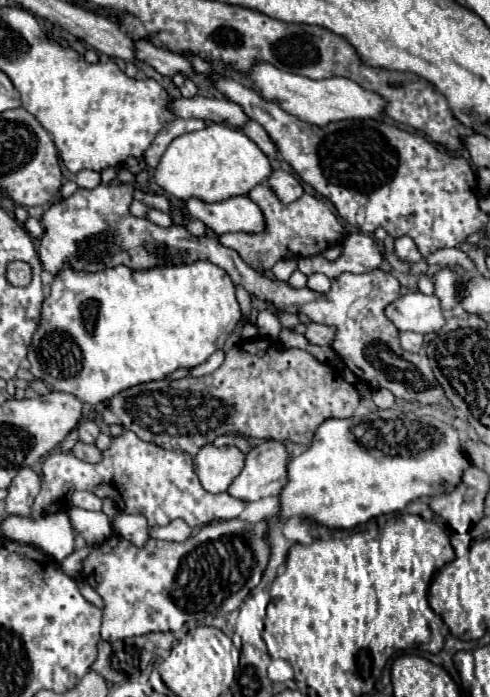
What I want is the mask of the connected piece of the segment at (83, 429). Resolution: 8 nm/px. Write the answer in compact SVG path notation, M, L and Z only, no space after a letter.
M82 422L82 424L78 424L78 440L82 444L94 444L98 434L100 434L100 430L98 430L96 422Z

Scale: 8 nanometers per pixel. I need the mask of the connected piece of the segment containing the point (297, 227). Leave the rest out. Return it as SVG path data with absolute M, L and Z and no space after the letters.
M260 184L248 196L252 202L258 204L258 208L264 214L264 222L266 222L264 230L260 234L248 234L248 232L224 234L218 236L218 240L220 244L236 250L242 256L242 260L258 272L270 270L276 262L286 258L298 260L298 258L324 254L328 248L342 244L348 236L348 230L340 224L340 220L332 214L332 210L312 194L304 194L296 202L282 204L268 184Z

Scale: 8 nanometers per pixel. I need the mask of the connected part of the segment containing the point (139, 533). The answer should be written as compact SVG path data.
M104 498L102 504L104 504L102 512L108 516L108 520L118 530L120 536L130 540L138 548L144 548L148 544L148 540L150 540L150 526L148 526L148 522L146 522L146 518L142 514L118 512L110 498Z

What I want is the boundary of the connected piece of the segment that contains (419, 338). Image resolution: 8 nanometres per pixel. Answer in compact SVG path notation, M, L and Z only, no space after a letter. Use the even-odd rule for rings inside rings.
M402 332L400 334L400 344L408 352L420 352L424 346L424 336L418 332Z

